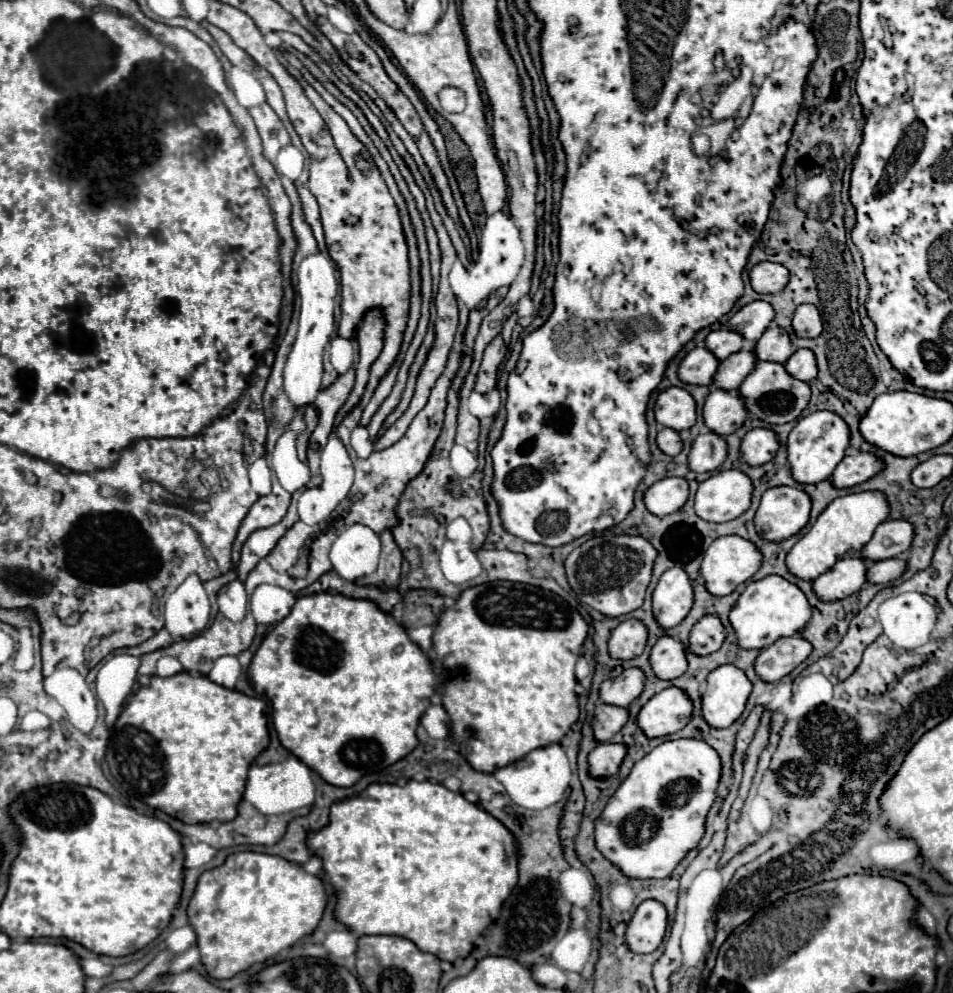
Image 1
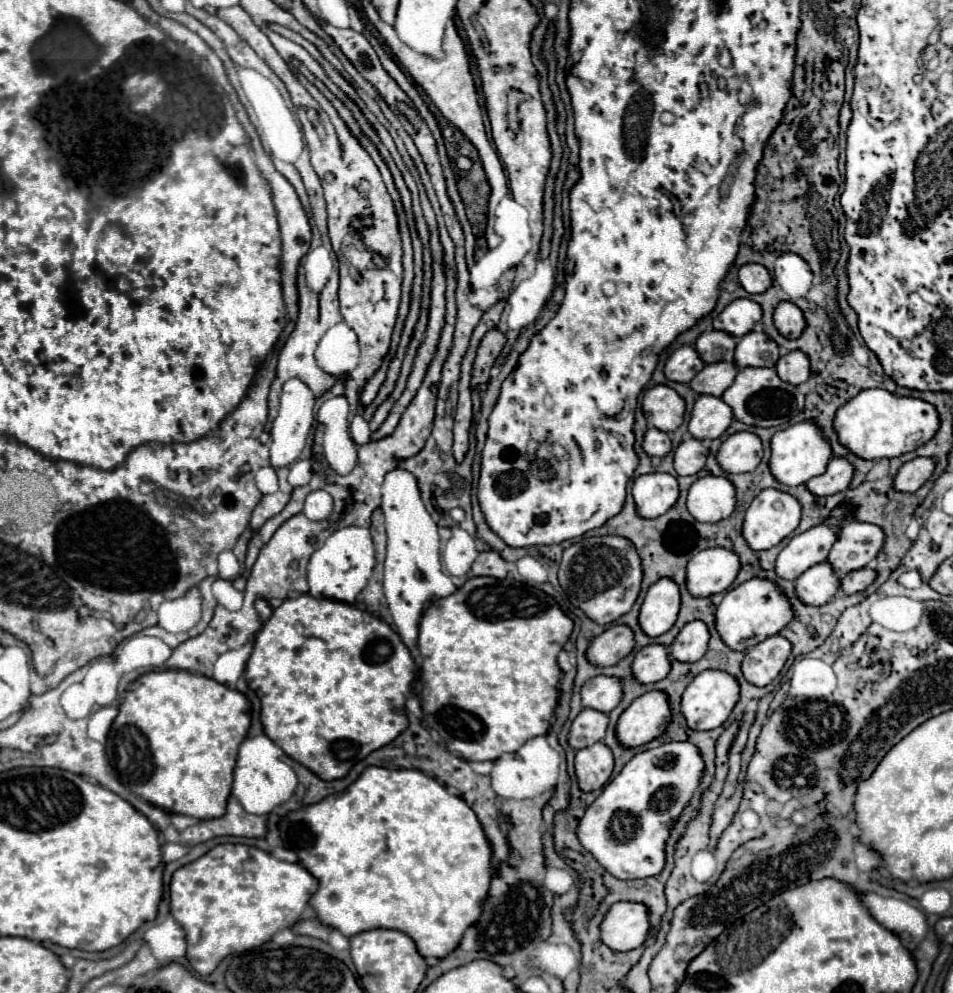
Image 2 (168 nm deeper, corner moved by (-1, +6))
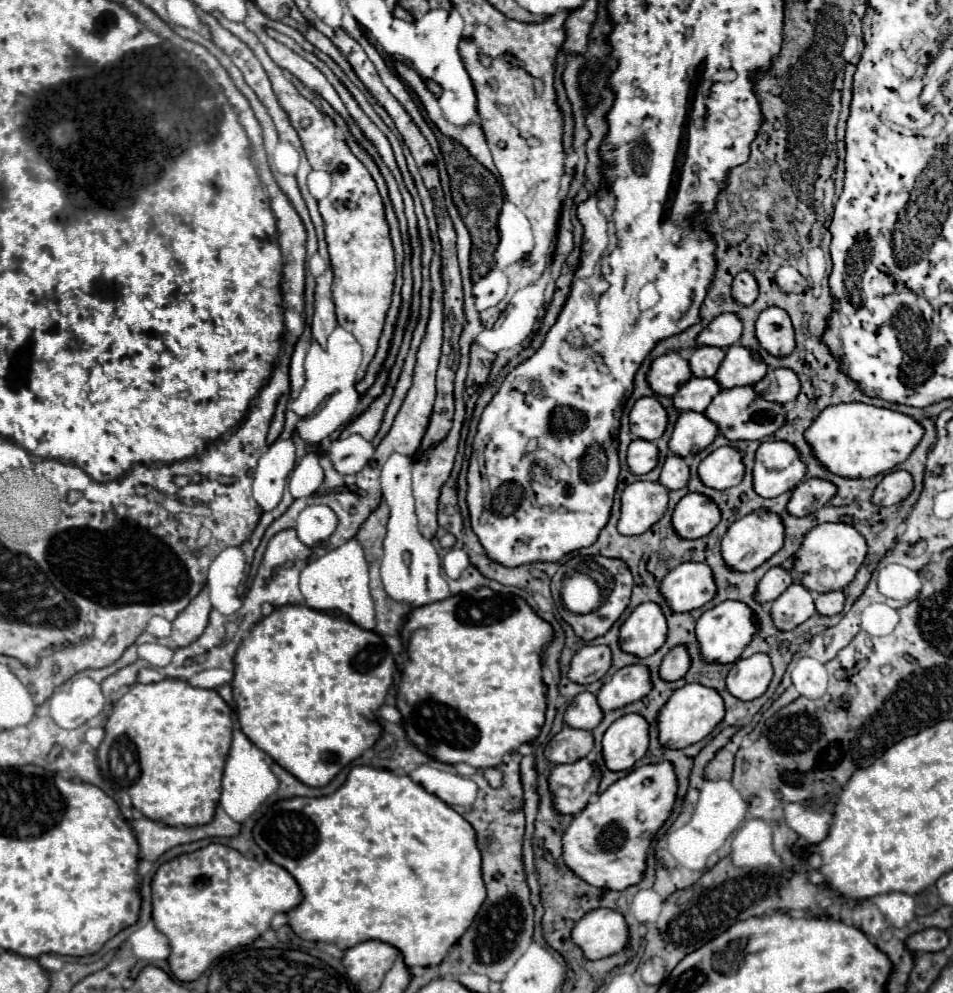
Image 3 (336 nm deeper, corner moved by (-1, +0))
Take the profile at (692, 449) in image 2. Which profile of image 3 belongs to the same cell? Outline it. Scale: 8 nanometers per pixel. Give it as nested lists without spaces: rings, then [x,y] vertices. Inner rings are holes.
[[[669,453],[661,467],[661,475],[657,483],[661,483],[667,489],[681,489],[687,485],[687,481],[689,481],[689,467],[681,457]]]

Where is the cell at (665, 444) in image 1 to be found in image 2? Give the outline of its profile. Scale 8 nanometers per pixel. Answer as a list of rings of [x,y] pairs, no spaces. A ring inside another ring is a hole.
[[[647,429],[643,449],[651,457],[665,457],[671,451],[671,439],[667,433],[659,433],[659,429]]]

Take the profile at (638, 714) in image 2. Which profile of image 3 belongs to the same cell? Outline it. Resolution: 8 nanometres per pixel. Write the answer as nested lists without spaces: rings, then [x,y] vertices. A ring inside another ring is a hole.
[[[623,715],[603,735],[603,759],[609,771],[631,769],[647,751],[649,725],[641,715]]]

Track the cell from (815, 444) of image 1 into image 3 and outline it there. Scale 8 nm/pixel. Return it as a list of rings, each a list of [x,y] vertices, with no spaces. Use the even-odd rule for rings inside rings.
[[[763,441],[755,451],[753,487],[761,497],[779,497],[805,479],[797,449],[785,441]]]

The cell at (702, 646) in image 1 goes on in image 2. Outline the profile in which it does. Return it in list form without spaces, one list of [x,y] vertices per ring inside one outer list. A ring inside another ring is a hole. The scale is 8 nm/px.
[[[691,621],[687,623],[675,641],[671,643],[671,657],[683,663],[699,661],[707,651],[707,641],[711,639],[711,633],[703,621]]]

